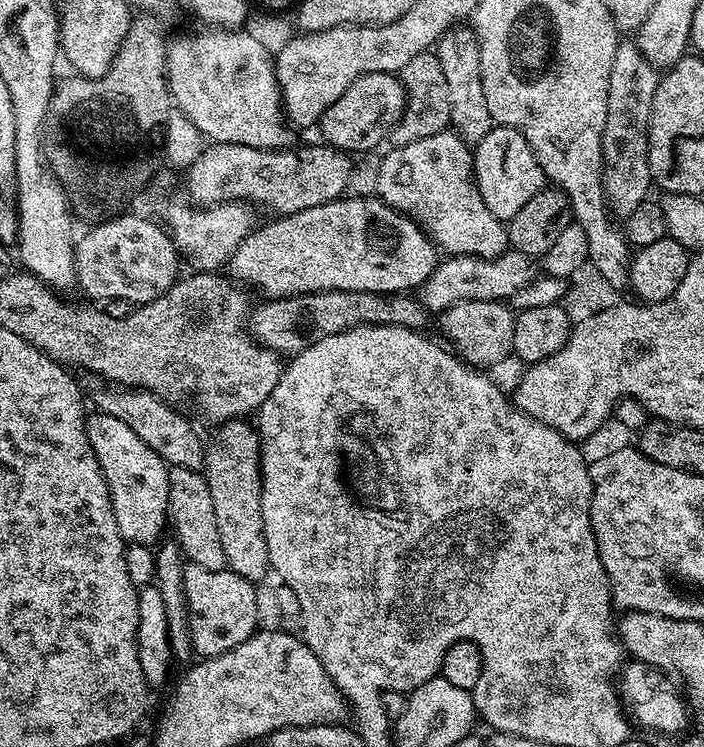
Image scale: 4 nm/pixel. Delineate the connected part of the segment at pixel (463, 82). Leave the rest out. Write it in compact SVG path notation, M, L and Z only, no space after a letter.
M455 26L445 36L440 37L434 51L442 62L442 75L446 78L446 87L450 94L451 127L469 146L478 145L482 138L486 138L486 134L490 134L494 121L486 106L486 94L482 94L476 36L471 27Z

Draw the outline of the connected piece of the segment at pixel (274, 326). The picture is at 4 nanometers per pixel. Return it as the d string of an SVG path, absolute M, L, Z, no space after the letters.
M307 292L301 296L282 296L268 298L251 309L246 316L246 331L252 339L262 346L280 353L281 357L291 358L296 353L330 338L342 334L359 324L393 324L403 328L427 329L430 313L420 305L419 299L412 294L395 292Z

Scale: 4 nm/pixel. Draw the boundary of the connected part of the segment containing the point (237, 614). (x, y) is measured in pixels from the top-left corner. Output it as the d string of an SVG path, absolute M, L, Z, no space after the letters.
M191 562L184 565L184 597L188 603L188 635L192 641L192 652L197 657L217 656L242 642L246 642L257 631L258 606L256 587L253 581L222 570L206 570Z

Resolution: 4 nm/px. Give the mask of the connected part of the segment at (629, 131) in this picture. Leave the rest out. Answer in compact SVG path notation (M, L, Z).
M621 39L614 50L614 62L610 65L610 90L606 102L606 126L602 130L602 182L604 196L608 199L608 211L617 221L623 222L643 200L649 199L648 188L653 187L648 165L648 123L654 106L654 90L658 90L661 73L655 64L647 60L635 39Z

